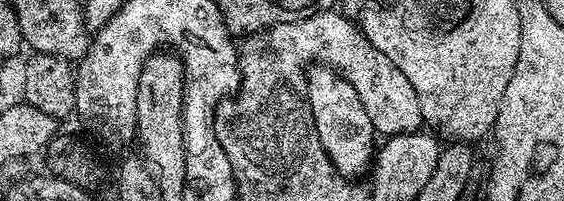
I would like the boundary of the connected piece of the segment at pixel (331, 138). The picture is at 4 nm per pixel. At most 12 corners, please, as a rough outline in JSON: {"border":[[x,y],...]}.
{"border":[[325,65],[305,82],[319,144],[360,179],[375,131],[358,93]]}

